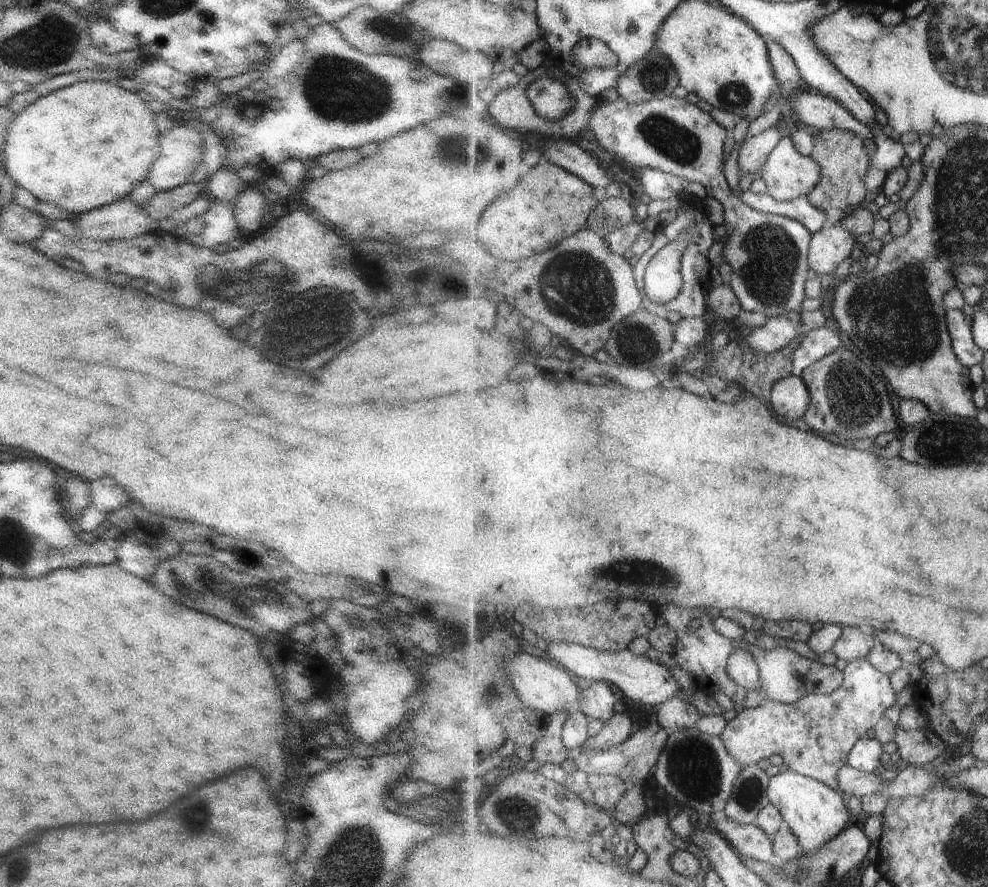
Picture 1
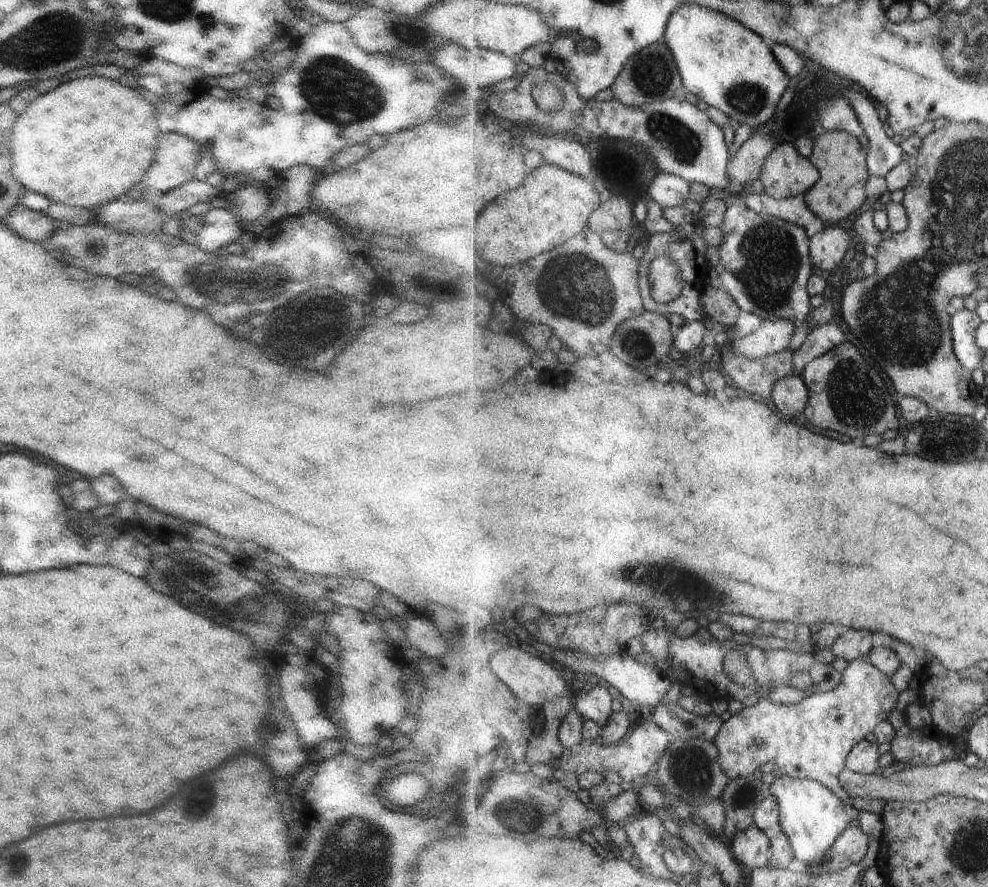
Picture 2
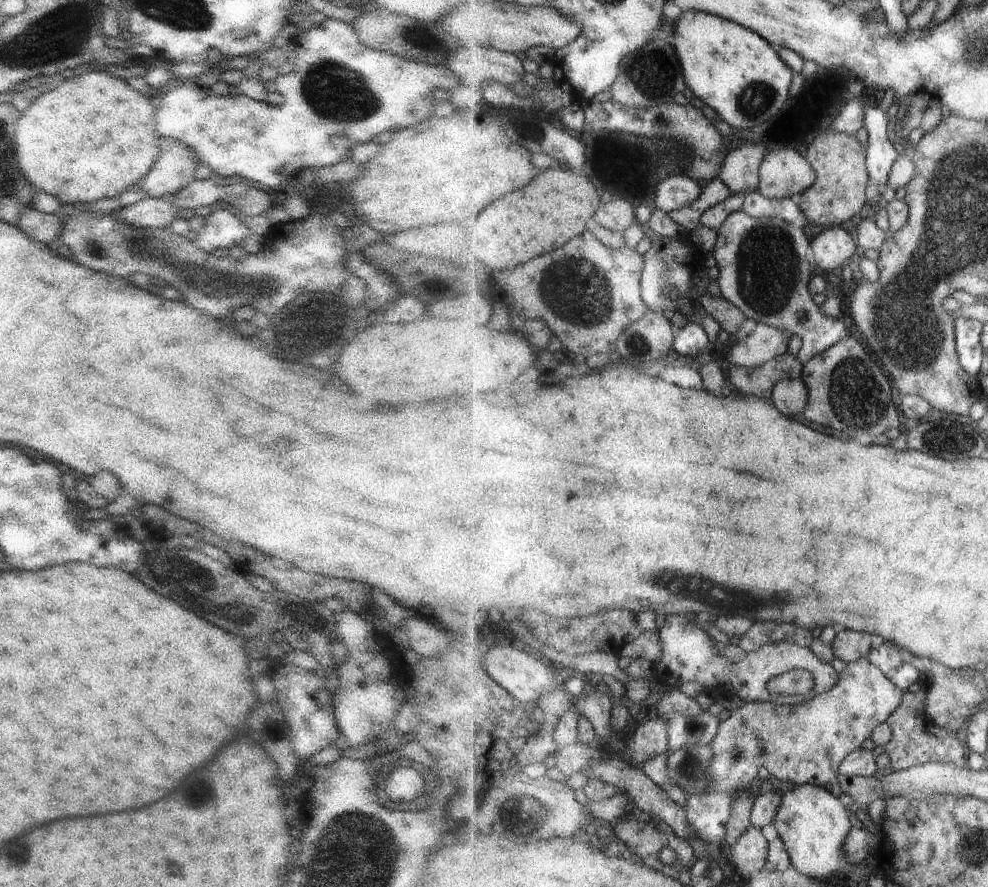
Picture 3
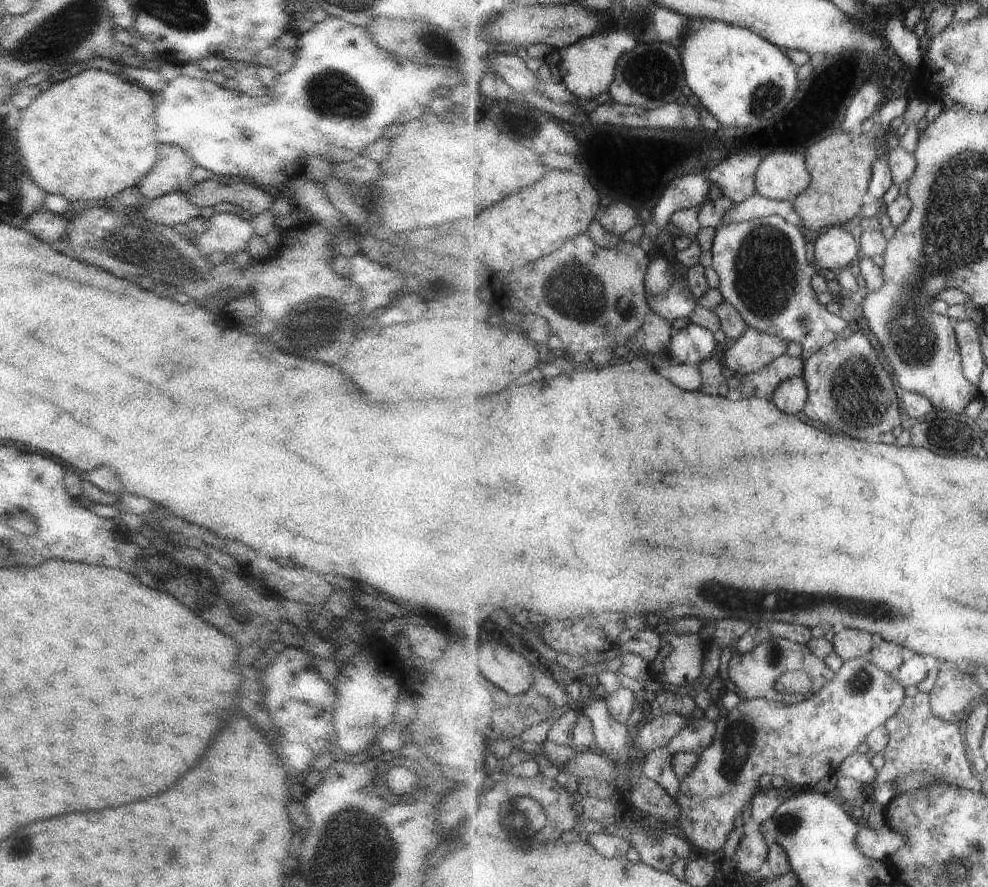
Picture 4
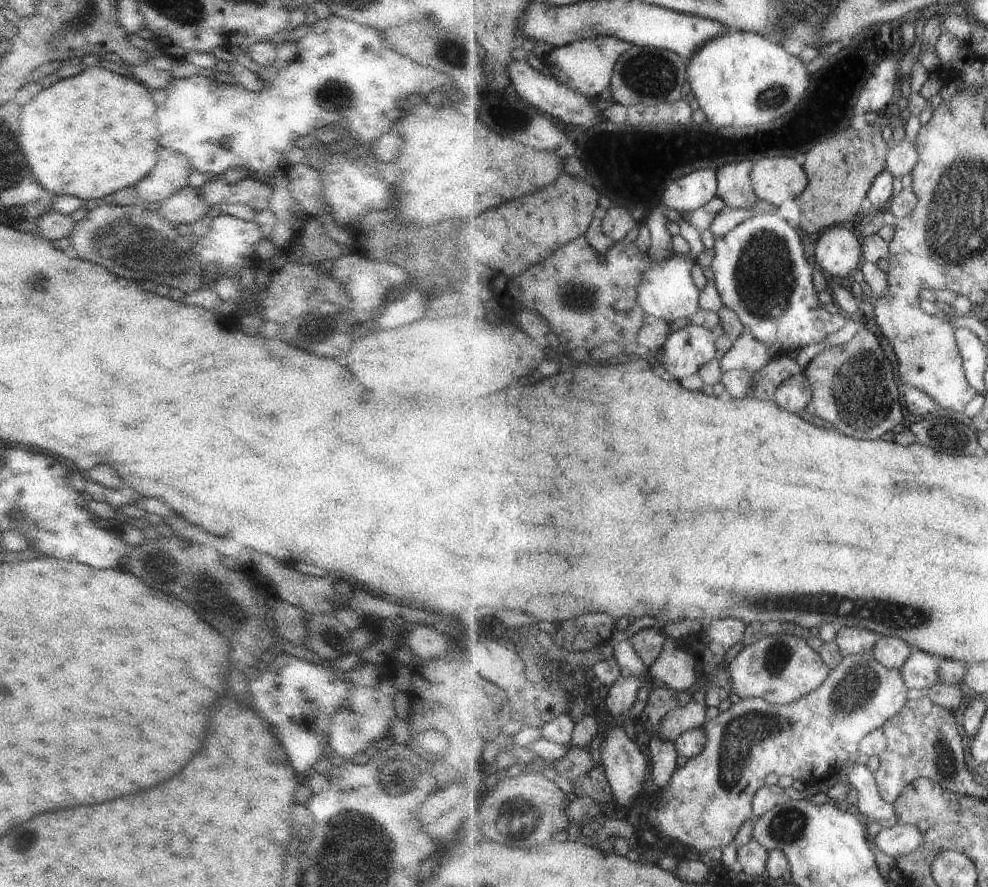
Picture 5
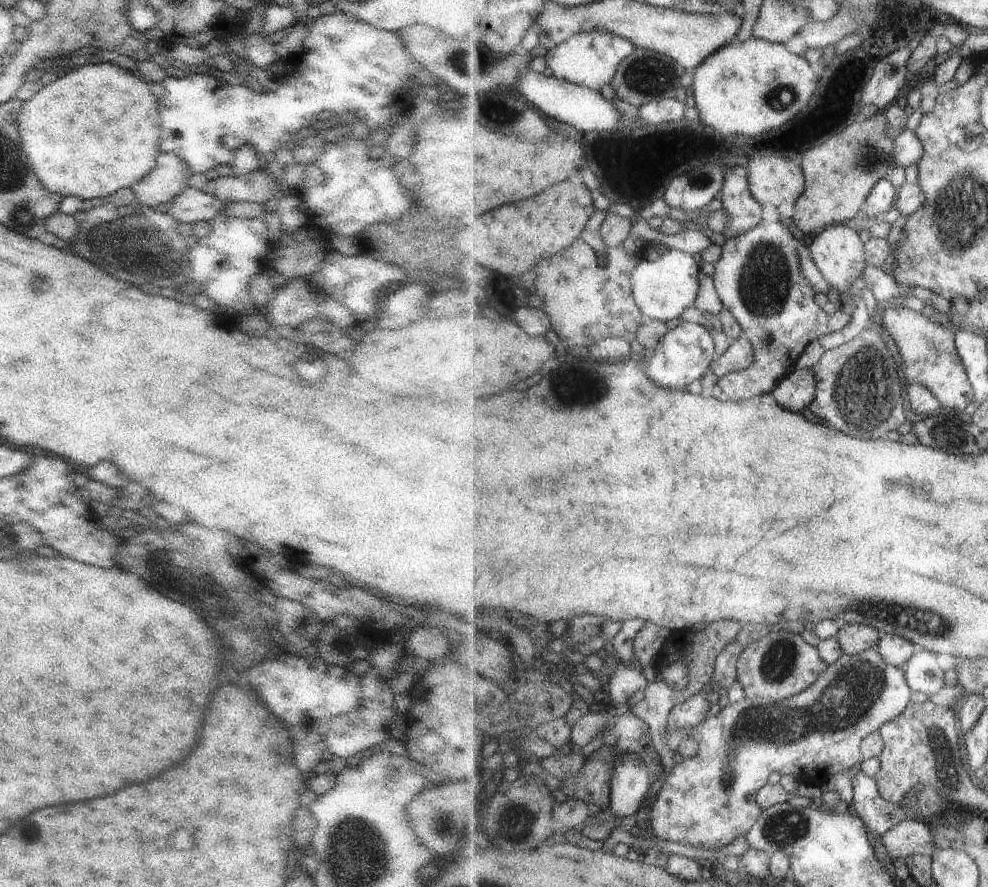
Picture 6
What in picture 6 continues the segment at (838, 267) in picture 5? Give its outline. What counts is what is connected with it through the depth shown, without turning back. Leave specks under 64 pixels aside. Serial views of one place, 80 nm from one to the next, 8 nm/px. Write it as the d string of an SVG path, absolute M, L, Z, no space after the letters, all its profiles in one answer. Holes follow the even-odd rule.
M841 224L829 226L818 234L810 244L810 252L819 272L839 297L848 296L853 282L862 278L867 268L866 247L859 232Z

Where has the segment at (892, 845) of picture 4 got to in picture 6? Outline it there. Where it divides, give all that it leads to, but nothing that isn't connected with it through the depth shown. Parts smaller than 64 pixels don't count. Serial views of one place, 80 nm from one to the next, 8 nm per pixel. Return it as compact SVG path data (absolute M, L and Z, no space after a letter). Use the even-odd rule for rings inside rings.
M905 820L883 834L881 843L891 859L909 858L913 854L934 855L935 836L930 824L923 820Z

